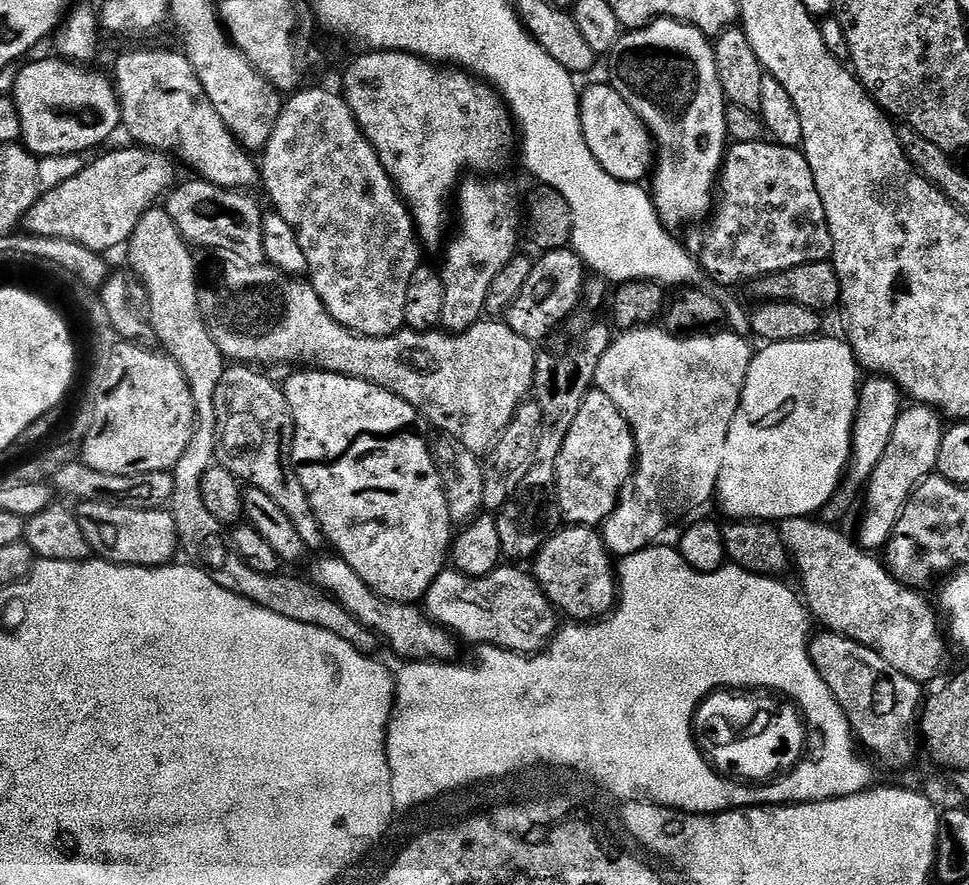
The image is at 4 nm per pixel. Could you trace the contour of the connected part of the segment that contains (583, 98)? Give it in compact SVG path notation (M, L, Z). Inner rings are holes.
M611 83L592 84L580 92L580 122L582 134L586 138L586 146L598 158L602 170L627 184L634 184L644 179L654 168L654 141L648 128L630 110L630 106L612 88Z

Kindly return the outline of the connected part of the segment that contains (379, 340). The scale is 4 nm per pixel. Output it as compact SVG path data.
M267 262L249 265L228 263L232 264L214 269L212 277L199 285L200 317L225 358L232 362L251 362L256 366L301 360L304 366L315 366L326 372L377 384L414 406L427 423L429 420L437 428L437 433L458 438L458 442L471 452L484 454L495 445L512 423L521 403L529 399L538 379L533 341L522 338L522 334L514 334L514 330L499 319L481 319L480 323L470 326L465 332L455 334L443 330L401 330L392 336L359 336L330 318L326 306L322 306L307 279L287 276Z

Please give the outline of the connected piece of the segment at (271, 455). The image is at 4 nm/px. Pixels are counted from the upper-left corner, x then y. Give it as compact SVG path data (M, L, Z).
M252 366L225 367L214 398L216 460L220 467L232 472L238 481L262 490L271 499L290 518L305 549L325 547L326 537L314 514L314 506L310 506L310 498L296 476L296 469L292 467L292 412L288 408L288 399L284 397L284 389L279 383L275 384L270 377L263 376L260 372L263 371Z

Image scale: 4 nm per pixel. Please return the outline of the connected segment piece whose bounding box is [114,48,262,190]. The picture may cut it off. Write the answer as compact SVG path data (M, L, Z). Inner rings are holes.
M140 48L137 52L124 52L116 60L114 83L116 96L120 99L123 131L128 131L136 139L133 141L137 145L167 150L169 153L177 152L196 171L193 173L199 179L208 180L219 188L252 190L255 184L257 187L261 183L257 161L236 143L226 122L218 118L218 110L214 110L210 98L206 98L206 90L202 90L202 82L198 82L198 74L194 74L194 66L190 66L183 51L163 52L160 48Z

